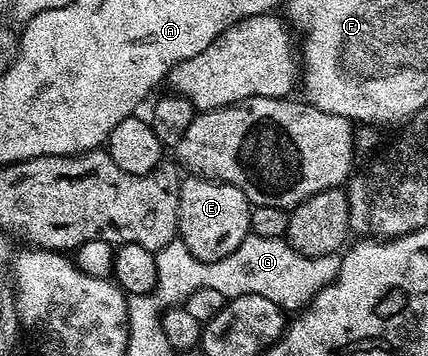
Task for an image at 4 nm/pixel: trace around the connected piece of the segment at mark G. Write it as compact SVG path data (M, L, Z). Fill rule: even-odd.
M250 233L248 238L223 260L204 262L196 258L180 240L167 243L157 255L157 306L143 306L147 322L153 322L155 334L161 326L162 313L180 307L199 288L215 288L228 300L244 294L267 296L286 312L297 312L309 305L309 301L323 288L337 281L341 267L341 254L328 254L308 258L291 248L285 238L268 238Z

